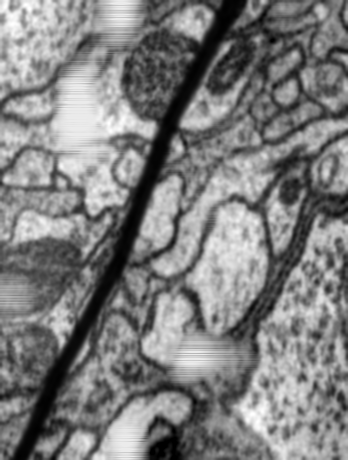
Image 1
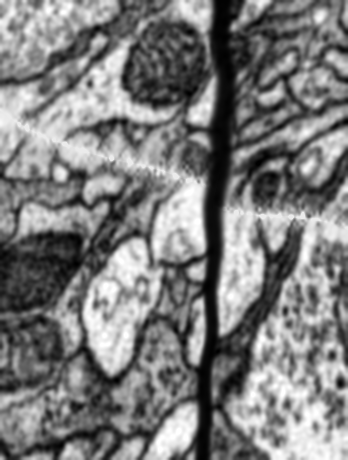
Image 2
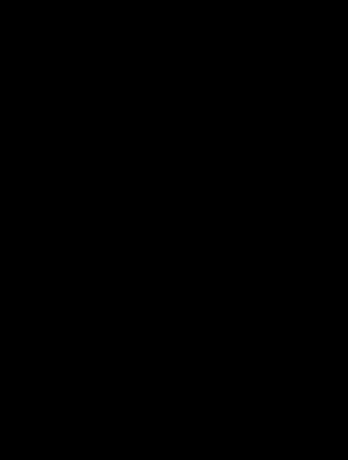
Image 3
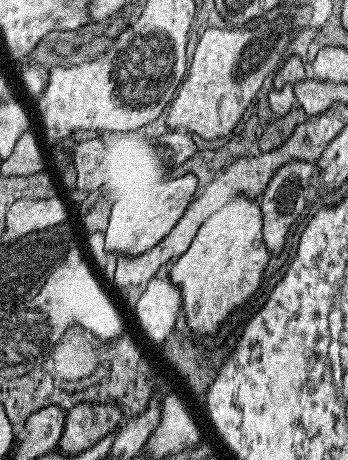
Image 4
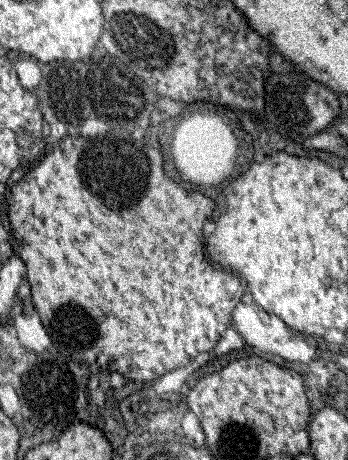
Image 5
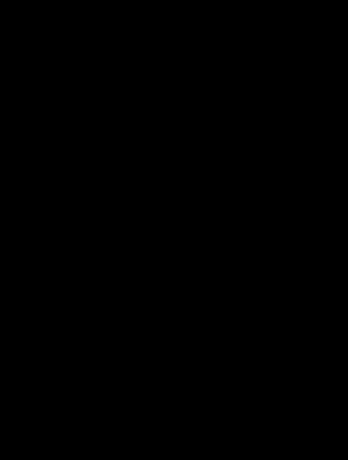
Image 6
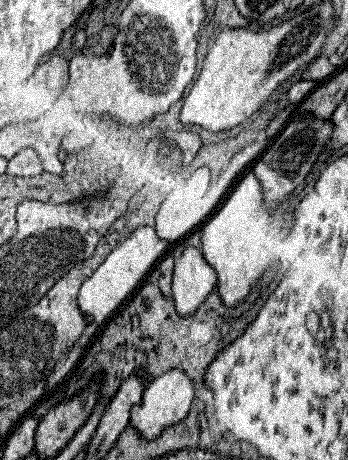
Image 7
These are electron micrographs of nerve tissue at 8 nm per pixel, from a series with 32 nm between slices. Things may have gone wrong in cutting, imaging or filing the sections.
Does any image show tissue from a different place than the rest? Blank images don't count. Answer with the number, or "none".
5

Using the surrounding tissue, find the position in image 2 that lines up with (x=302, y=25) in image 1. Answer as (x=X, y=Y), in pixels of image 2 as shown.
(x=298, y=31)

